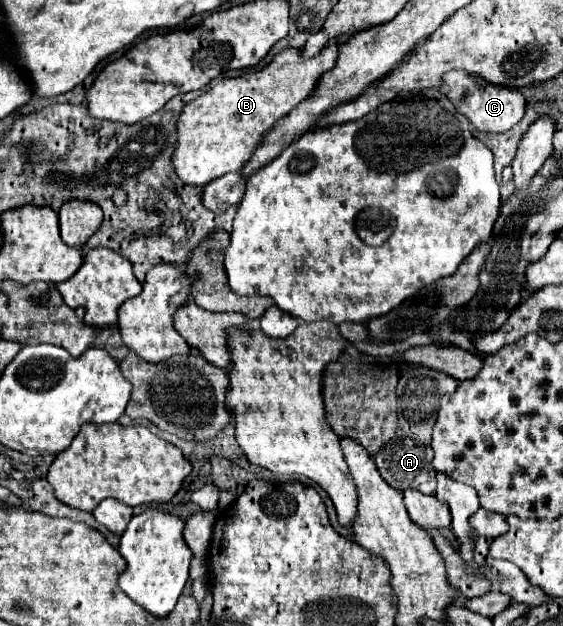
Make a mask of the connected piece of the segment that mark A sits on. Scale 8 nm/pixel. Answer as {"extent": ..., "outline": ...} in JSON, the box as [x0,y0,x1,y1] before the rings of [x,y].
{"extent":[374,365,458,495],"outline":[[[414,365],[408,373],[404,373],[398,381],[398,423],[400,431],[396,433],[394,441],[388,441],[376,455],[374,463],[382,475],[382,479],[392,485],[394,489],[420,489],[426,495],[436,493],[436,471],[432,469],[432,447],[430,447],[430,435],[432,425],[436,421],[436,411],[440,409],[440,397],[446,391],[454,391],[458,387],[458,381],[450,375],[444,375],[440,371]]]}

